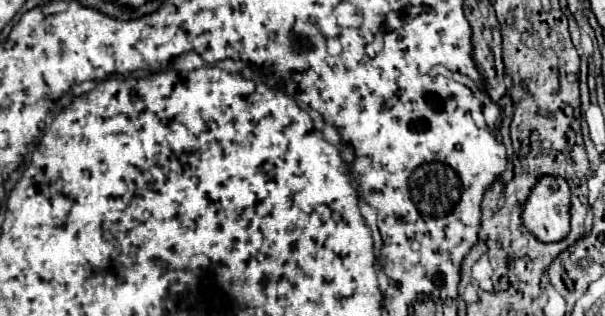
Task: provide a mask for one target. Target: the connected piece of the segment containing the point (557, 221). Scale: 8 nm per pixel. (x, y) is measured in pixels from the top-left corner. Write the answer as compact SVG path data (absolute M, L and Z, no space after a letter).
M544 176L528 196L522 224L540 242L560 242L570 232L570 188L564 178Z

